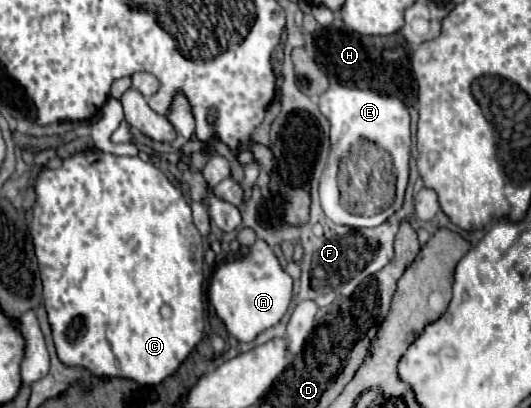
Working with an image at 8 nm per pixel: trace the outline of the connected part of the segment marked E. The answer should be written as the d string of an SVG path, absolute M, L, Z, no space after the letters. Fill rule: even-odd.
M333 83L321 97L319 97L319 111L327 117L327 121L331 123L331 151L327 153L325 159L325 171L321 175L321 183L319 183L319 197L321 197L321 207L325 211L325 215L337 223L337 225L347 225L347 227L377 227L381 223L385 223L395 211L399 211L403 207L403 199L405 199L405 189L407 189L407 181L409 181L409 157L411 157L411 117L409 117L409 109L405 105L405 101L397 95L387 95L375 89L353 89L353 87L345 87L339 83ZM365 137L369 141L375 141L377 145L381 145L383 149L387 149L393 157L395 169L397 169L397 193L395 199L391 203L389 209L385 209L385 213L377 213L377 215L353 215L349 213L341 203L339 203L339 189L337 189L337 165L339 159L349 151L349 147L359 139Z

